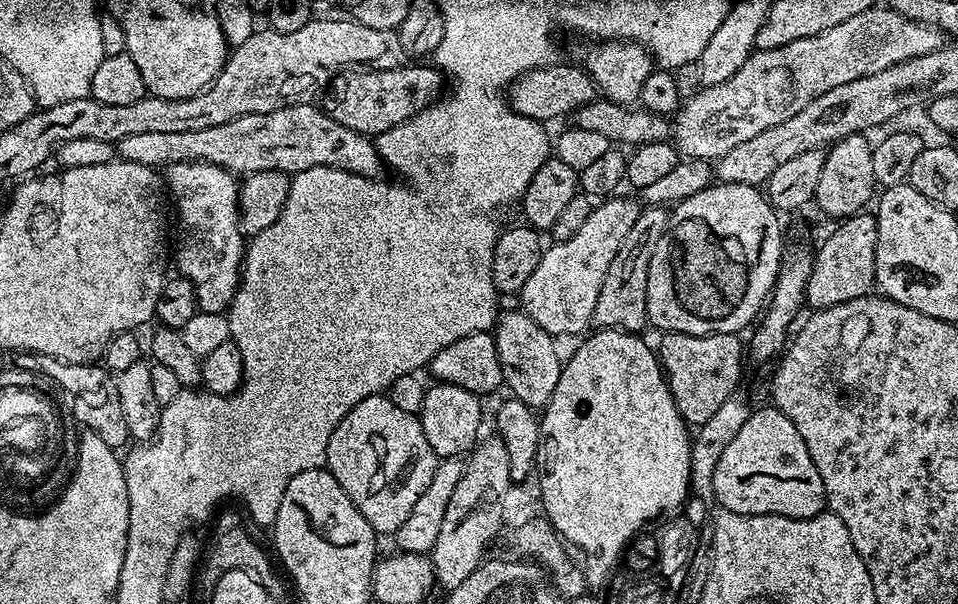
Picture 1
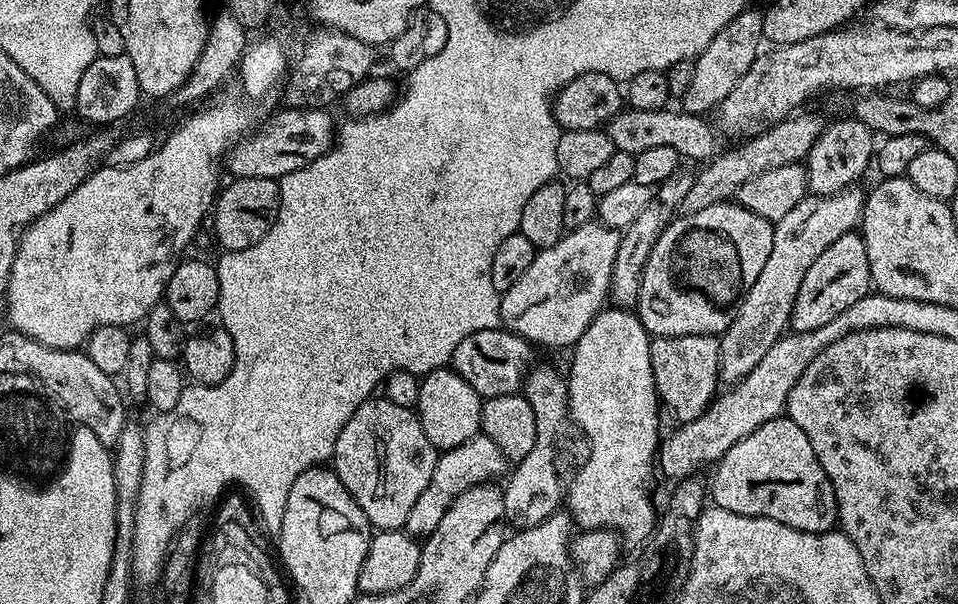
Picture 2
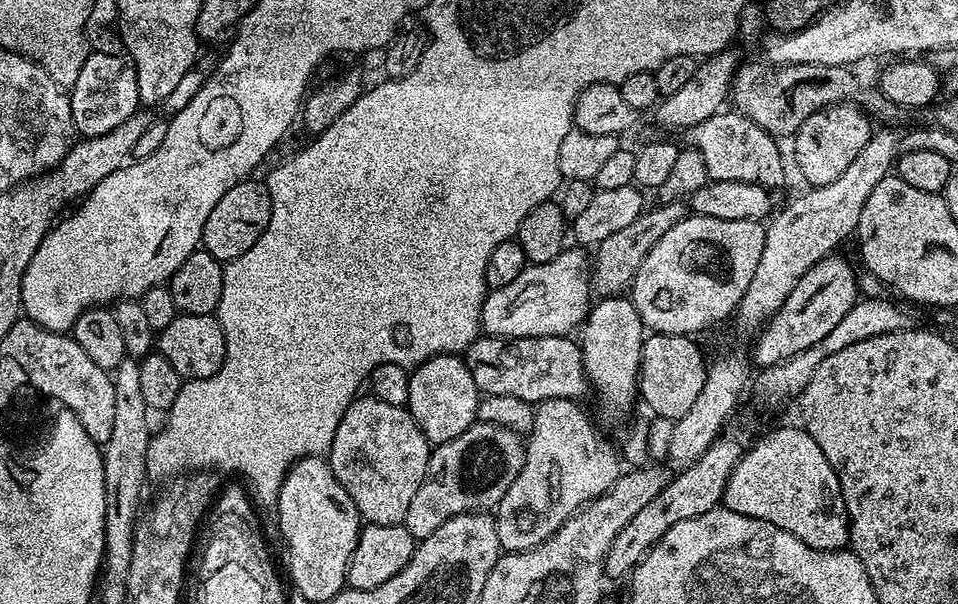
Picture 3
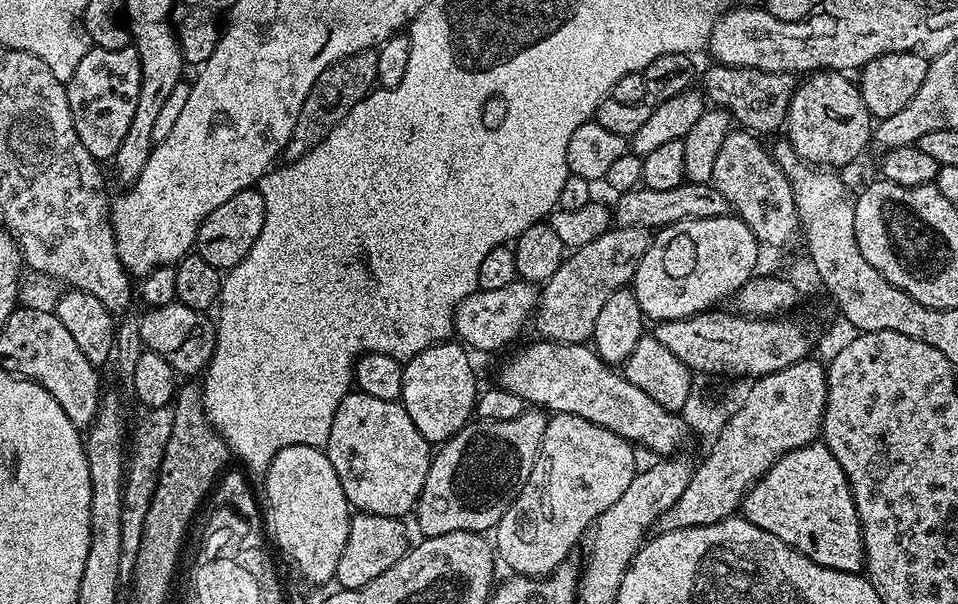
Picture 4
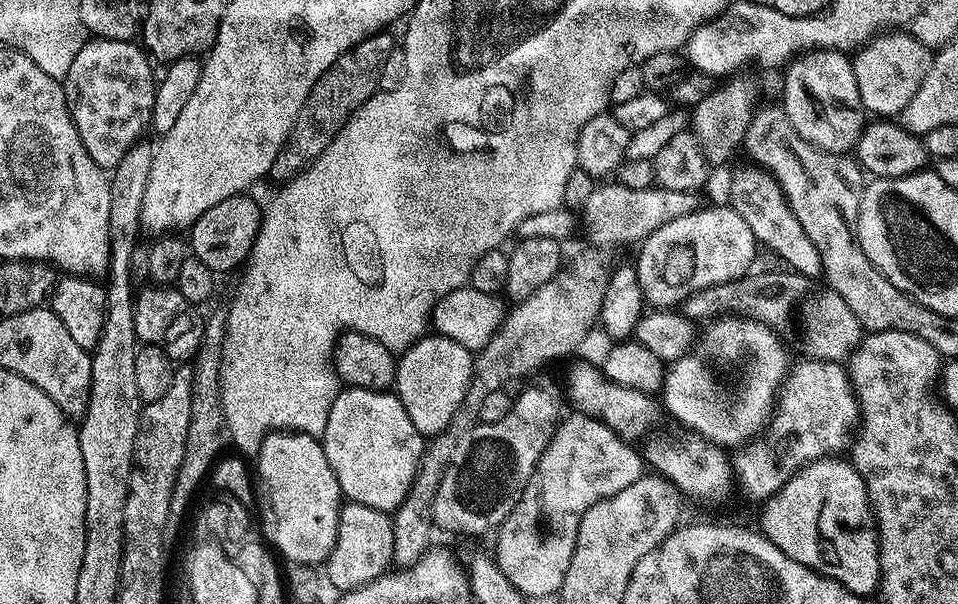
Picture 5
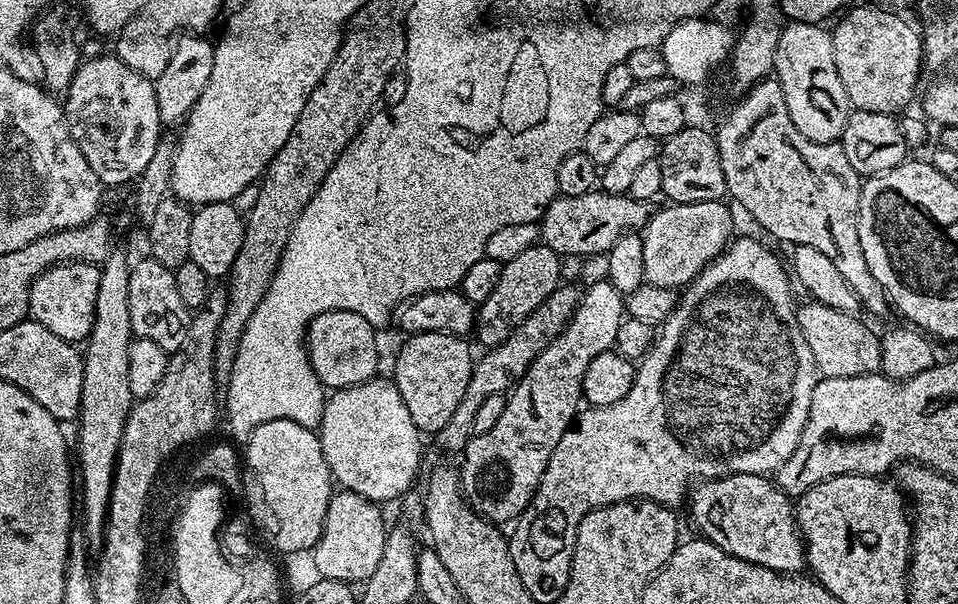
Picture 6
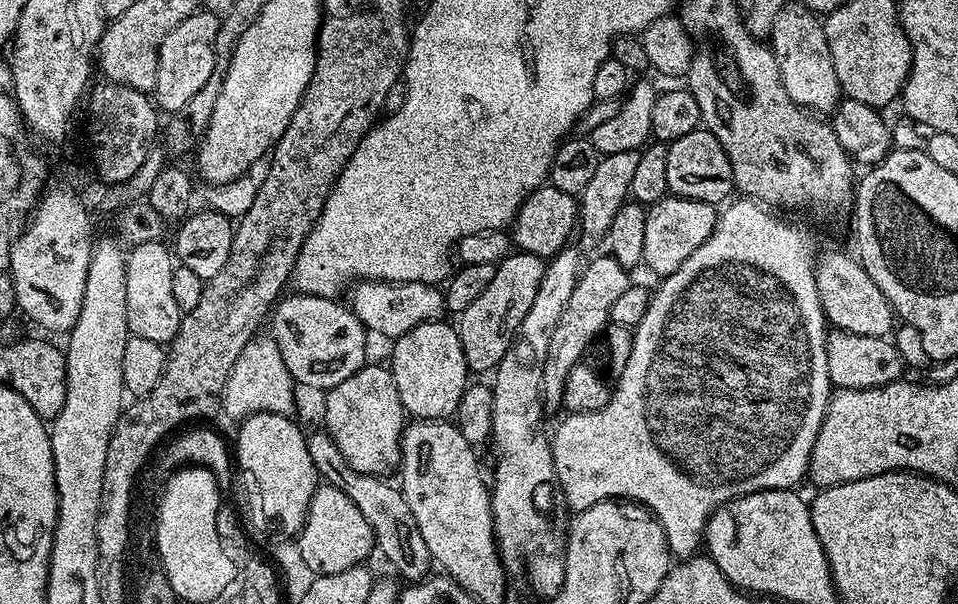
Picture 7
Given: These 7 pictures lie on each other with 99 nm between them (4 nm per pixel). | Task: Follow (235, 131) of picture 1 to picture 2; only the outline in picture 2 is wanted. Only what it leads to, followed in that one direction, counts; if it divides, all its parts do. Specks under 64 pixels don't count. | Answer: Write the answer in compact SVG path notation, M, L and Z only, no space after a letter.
M287 106L281 109L281 112L274 113L272 117L269 115L259 127L249 132L226 153L229 177L270 178L279 181L280 177L288 176L294 170L302 170L302 166L322 158L322 154L326 154L334 146L334 124L332 128L331 111L323 108L289 108Z

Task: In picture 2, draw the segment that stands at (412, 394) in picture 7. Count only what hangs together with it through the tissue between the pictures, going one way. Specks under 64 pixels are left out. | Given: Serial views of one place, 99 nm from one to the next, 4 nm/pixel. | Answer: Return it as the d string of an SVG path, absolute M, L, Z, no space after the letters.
M445 366L436 368L421 379L414 411L420 417L422 430L426 430L426 438L430 438L438 450L447 450L462 446L462 442L480 432L481 403L482 397L476 393L474 386L453 372L451 367Z

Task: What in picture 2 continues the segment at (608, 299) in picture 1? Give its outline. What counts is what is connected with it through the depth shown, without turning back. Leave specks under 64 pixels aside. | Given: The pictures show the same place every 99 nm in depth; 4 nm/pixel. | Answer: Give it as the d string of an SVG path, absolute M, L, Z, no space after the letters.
M678 170L670 174L656 188L654 198L646 202L646 207L642 209L642 214L630 222L630 226L623 229L618 254L614 258L614 270L612 271L612 281L608 287L608 294L611 303L617 308L635 309L640 297L640 287L642 286L642 274L646 262L650 258L650 250L654 250L654 242L658 242L660 235L664 233L666 225L671 224L680 210L682 198L686 198L686 190L690 190L693 173L691 171Z

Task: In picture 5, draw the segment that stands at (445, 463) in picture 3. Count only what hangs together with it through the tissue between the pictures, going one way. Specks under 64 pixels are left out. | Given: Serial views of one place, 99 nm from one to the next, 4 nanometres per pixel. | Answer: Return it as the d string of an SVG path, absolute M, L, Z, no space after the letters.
M528 388L520 397L517 395L513 399L506 418L498 418L498 422L489 424L477 423L476 427L465 434L462 442L458 442L454 458L450 458L448 469L438 486L438 494L434 494L431 523L439 531L441 528L444 532L461 532L464 536L480 536L483 532L491 533L499 529L505 518L518 506L561 419L562 411L554 393L544 388Z

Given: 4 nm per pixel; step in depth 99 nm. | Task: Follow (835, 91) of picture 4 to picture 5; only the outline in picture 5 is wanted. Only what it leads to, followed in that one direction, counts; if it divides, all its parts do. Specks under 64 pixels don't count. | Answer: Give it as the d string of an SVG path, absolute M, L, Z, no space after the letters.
M818 48L797 56L787 65L784 74L782 107L792 129L805 144L811 144L822 152L851 153L866 123L851 59L830 48Z

